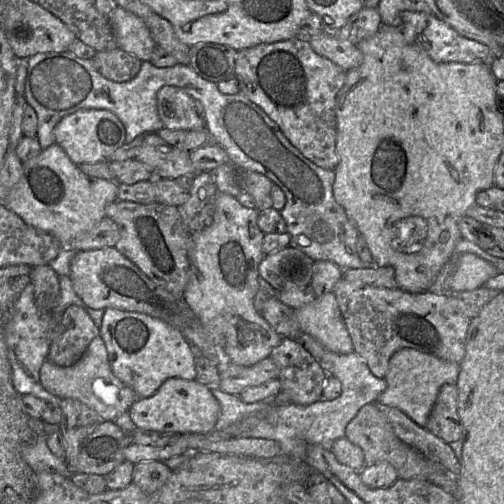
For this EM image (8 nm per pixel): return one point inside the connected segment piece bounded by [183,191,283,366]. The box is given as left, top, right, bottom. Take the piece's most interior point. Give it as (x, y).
(223, 275)

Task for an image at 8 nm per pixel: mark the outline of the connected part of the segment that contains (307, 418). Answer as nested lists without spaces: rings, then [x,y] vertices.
[[[306,333],[300,334],[297,341],[313,356],[328,375],[335,376],[342,384],[341,394],[333,400],[320,399],[310,405],[284,403],[245,403],[239,396],[226,393],[218,386],[211,387],[214,397],[220,404],[220,414],[215,430],[223,431],[244,416],[261,414],[259,424],[240,437],[254,437],[273,440],[281,447],[282,456],[304,461],[309,444],[319,444],[330,450],[333,442],[345,436],[347,424],[359,409],[378,401],[379,395],[387,388],[385,378],[377,378],[370,371],[366,361],[357,353],[338,354],[324,348],[316,339]]]

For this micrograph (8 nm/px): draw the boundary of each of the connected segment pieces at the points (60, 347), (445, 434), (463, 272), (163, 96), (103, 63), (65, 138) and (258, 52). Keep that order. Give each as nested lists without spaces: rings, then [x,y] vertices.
[[[77,305],[68,306],[61,317],[61,320],[51,330],[49,352],[47,361],[67,367],[75,364],[83,356],[91,341],[100,336],[100,329],[93,322],[90,315]]]
[[[457,384],[443,385],[430,412],[425,429],[447,444],[462,439],[462,424],[457,406]]]
[[[473,253],[461,254],[453,274],[445,282],[448,292],[472,291],[498,275],[496,268]]]
[[[163,86],[157,92],[157,110],[163,128],[172,130],[204,128],[204,110],[201,103],[178,87]]]
[[[119,48],[96,51],[92,60],[99,73],[114,82],[126,82],[133,79],[139,73],[142,63],[136,56]]]
[[[82,109],[64,117],[55,128],[56,143],[78,166],[85,163],[107,162],[126,143],[126,131],[121,120],[111,111]]]
[[[295,37],[238,51],[234,74],[244,80],[246,97],[278,125],[284,136],[305,158],[324,169],[336,168],[336,98],[345,84],[347,71],[318,55],[309,42]]]

